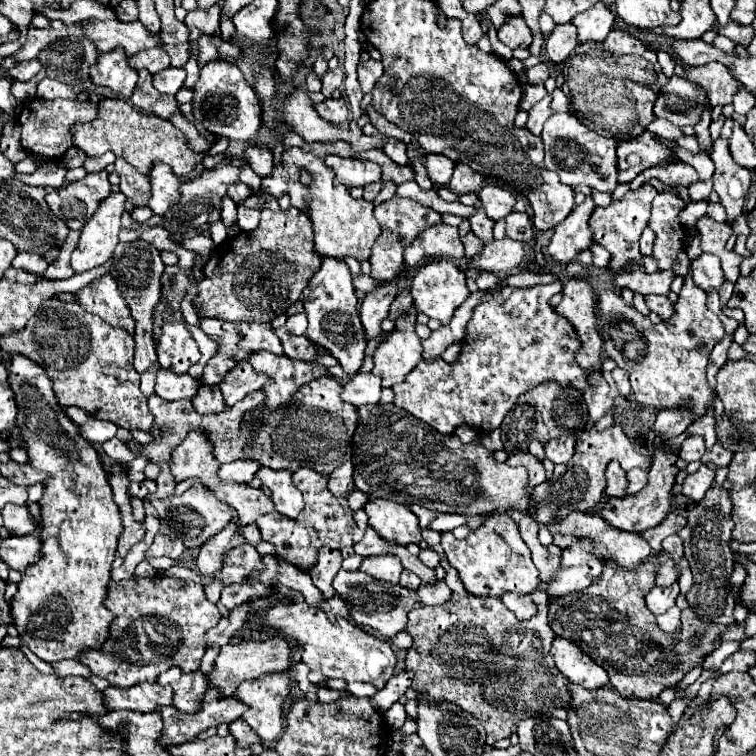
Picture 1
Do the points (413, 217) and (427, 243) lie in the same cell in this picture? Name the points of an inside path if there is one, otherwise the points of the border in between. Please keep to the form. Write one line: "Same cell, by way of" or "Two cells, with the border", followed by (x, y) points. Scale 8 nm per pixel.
Two cells, with the border (408, 266), (405, 261), (407, 247), (416, 242), (417, 237), (420, 237), (421, 233), (438, 224), (444, 224)

